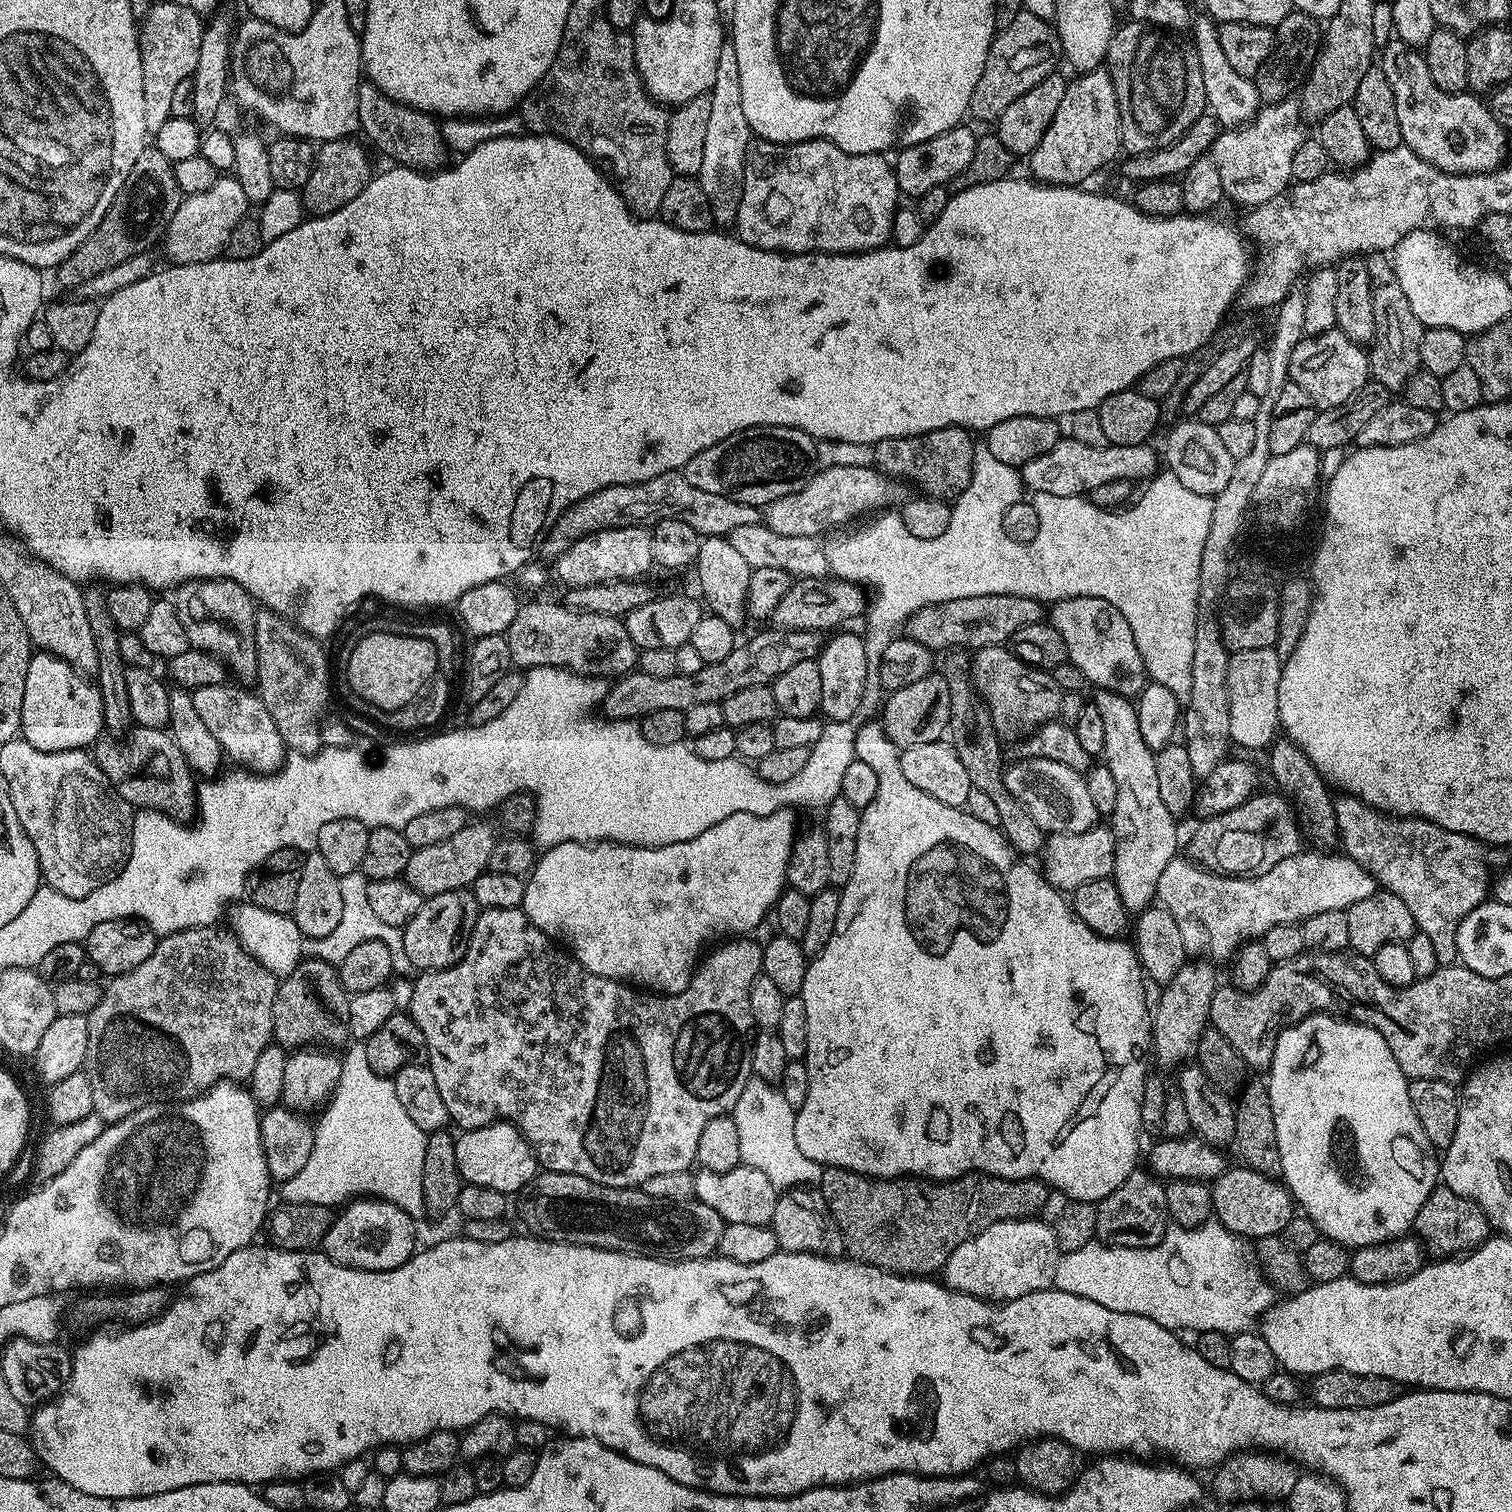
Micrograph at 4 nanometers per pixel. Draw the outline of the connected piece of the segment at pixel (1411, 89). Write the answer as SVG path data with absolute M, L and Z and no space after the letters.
M1412 52L1402 63L1404 77L1408 80L1408 93L1412 99L1412 118L1407 143L1419 156L1445 168L1447 172L1493 172L1505 163L1508 152L1508 136L1504 133L1505 125L1501 123L1495 112L1487 103L1484 104L1476 96L1467 96L1464 90L1453 90L1440 85L1431 67L1427 55Z

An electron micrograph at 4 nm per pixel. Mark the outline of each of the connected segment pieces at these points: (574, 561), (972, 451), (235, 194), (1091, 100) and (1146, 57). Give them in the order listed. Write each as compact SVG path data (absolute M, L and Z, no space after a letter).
M644 526L627 528L603 528L590 536L577 539L576 549L561 562L560 568L576 586L586 584L607 584L609 580L634 580L647 577L648 571L658 560L658 540L648 533Z
M939 428L933 432L923 432L920 436L904 436L895 441L896 464L912 480L917 480L932 494L948 494L944 492L960 492L972 484L976 476L976 440L967 428Z
M235 175L217 179L205 192L191 193L185 199L166 231L168 256L173 265L210 262L221 255L224 247L233 243L236 228L249 215L250 195Z
M1101 66L1083 73L1084 76L1077 84L1073 83L1070 88L1070 95L1060 107L1060 113L1056 115L1056 121L1046 138L1031 153L1032 168L1035 179L1046 184L1062 184L1065 186L1080 186L1095 174L1099 168L1104 168L1120 152L1120 139L1124 136L1124 120L1126 124L1126 104L1120 101L1122 88L1116 85L1116 80L1107 72L1107 67Z
M1152 26L1147 30L1148 32L1144 32L1140 37L1136 40L1136 49L1132 52L1132 57L1128 60L1128 88L1126 84L1126 92L1132 95L1132 104L1130 100L1130 120L1136 123L1136 128L1141 132L1142 135L1145 136L1146 139L1149 140L1149 145L1155 146L1157 148L1164 148L1168 144L1174 144L1176 141L1181 140L1181 138L1186 135L1189 130L1196 124L1196 121L1200 119L1201 116L1205 115L1206 112L1206 101L1208 99L1208 95L1206 94L1206 90L1204 89L1204 71L1202 70L1202 66L1200 65L1200 55L1198 54L1198 50L1196 49L1195 43L1191 39L1188 40L1184 37L1185 33L1180 30L1169 30L1164 26Z

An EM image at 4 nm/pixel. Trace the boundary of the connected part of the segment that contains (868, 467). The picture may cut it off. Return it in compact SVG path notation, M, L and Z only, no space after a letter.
M833 464L810 486L767 504L766 523L778 534L820 536L871 508L887 509L884 508L887 504L900 499L903 501L903 496L903 486L895 484L890 477L883 476L872 464Z

